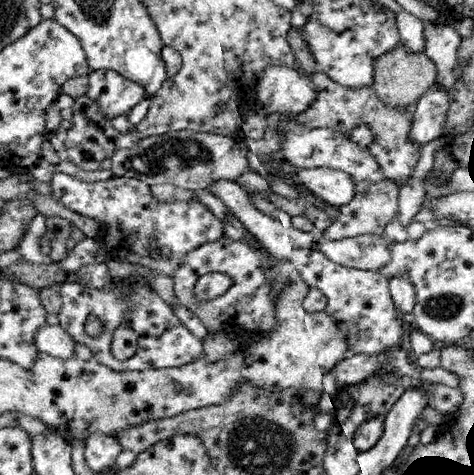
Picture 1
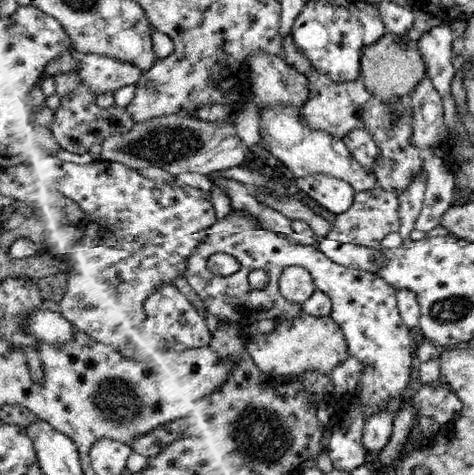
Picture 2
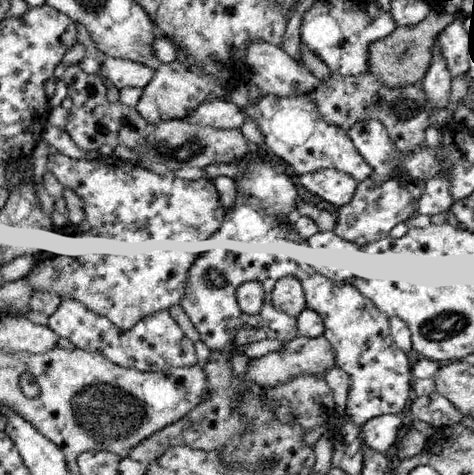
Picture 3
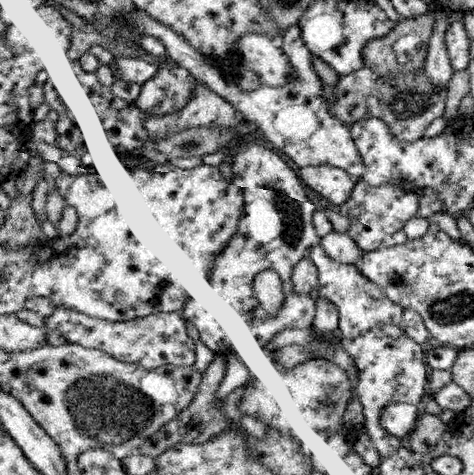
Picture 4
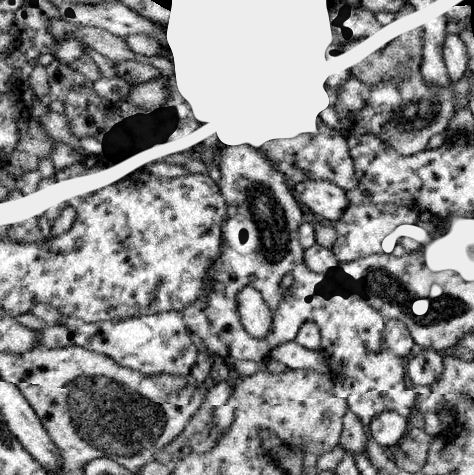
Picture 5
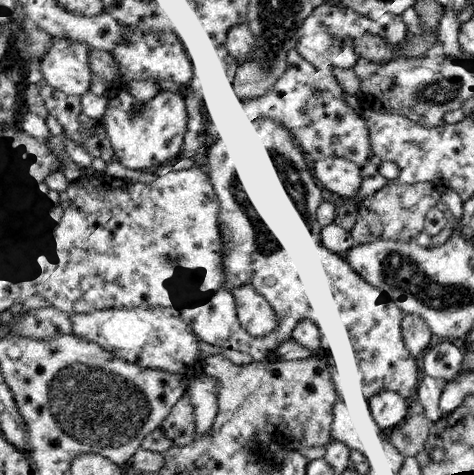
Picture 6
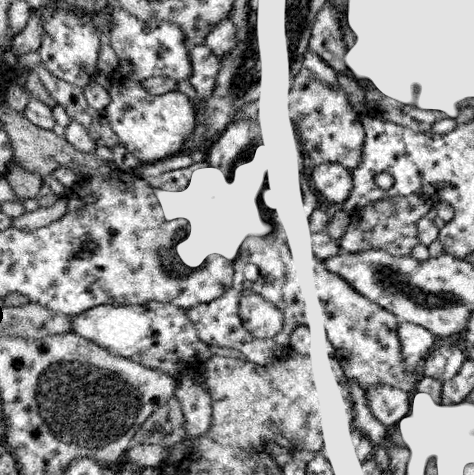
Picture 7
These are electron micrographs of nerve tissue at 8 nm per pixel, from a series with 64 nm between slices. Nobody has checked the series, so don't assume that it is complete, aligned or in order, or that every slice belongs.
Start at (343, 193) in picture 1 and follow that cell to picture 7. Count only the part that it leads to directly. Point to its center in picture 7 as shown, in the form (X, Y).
(332, 180)

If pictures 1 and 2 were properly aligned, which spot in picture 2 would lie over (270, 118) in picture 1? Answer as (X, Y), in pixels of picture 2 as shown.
(269, 118)

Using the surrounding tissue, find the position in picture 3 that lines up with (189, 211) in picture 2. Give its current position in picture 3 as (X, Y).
(197, 211)

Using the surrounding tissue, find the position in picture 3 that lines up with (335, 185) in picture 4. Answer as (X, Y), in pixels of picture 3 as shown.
(333, 188)

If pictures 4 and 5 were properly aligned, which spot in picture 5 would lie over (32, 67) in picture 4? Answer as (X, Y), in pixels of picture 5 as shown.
(37, 51)

